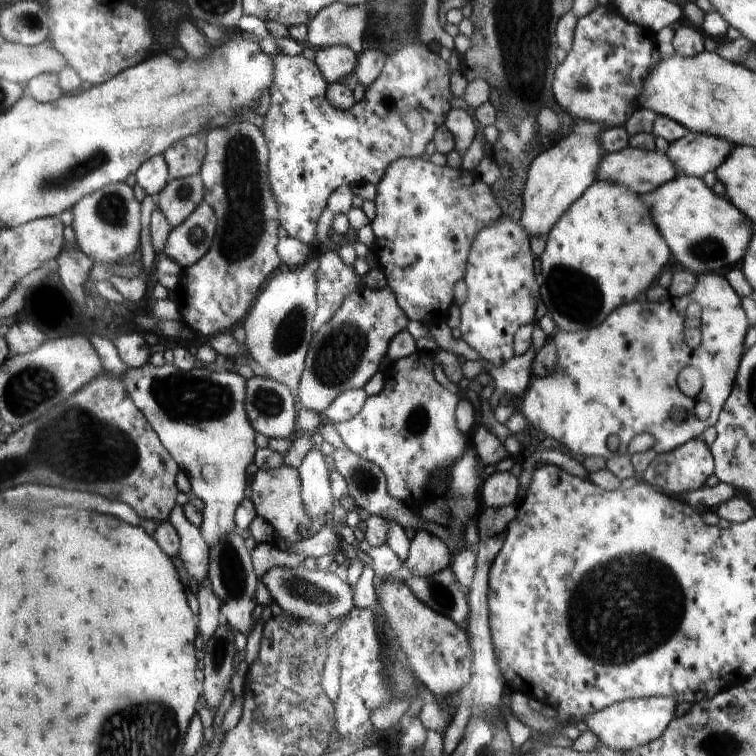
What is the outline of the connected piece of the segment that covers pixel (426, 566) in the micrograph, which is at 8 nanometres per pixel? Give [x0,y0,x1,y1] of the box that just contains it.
[405,530,453,576]

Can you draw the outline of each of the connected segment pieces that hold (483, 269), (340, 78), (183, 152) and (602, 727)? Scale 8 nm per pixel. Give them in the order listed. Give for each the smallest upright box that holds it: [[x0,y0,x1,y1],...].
[[461,216,535,366],[313,46,359,84],[165,136,207,182],[583,698,677,752]]

